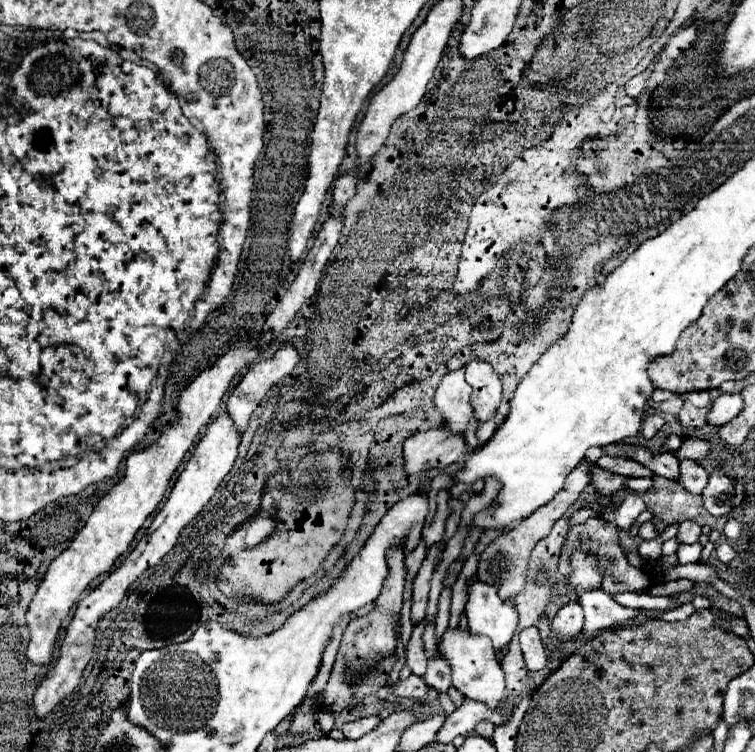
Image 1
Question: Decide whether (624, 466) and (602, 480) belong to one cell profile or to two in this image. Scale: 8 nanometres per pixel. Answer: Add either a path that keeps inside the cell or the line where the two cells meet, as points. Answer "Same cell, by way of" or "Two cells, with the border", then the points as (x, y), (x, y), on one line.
Two cells, with the border (598, 465), (601, 468), (606, 468), (607, 470), (614, 472), (615, 474), (630, 477)

